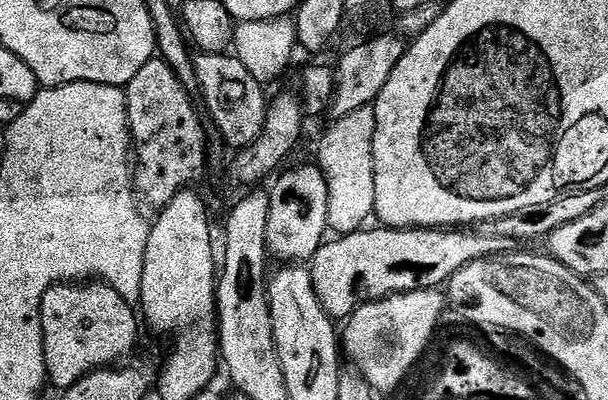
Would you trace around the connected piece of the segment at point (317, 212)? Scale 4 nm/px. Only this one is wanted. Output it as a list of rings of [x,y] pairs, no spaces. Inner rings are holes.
[[[317,163],[289,168],[287,167],[277,177],[279,180],[275,182],[274,188],[269,189],[270,213],[266,246],[273,259],[275,256],[276,259],[282,260],[278,262],[310,262],[327,239],[330,228],[328,218],[330,191],[326,173]]]

